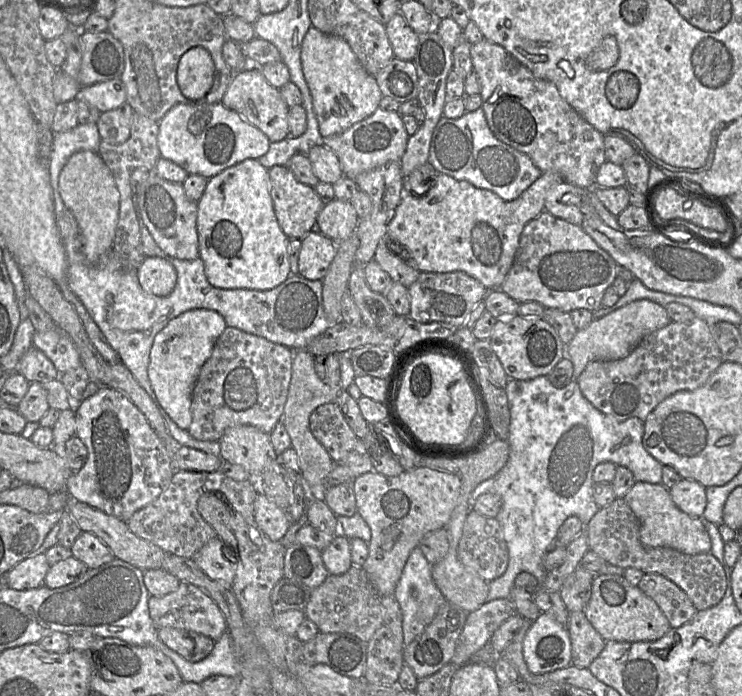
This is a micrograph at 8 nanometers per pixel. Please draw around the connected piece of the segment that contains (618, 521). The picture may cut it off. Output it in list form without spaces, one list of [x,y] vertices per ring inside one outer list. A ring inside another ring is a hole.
[[[623,497],[602,507],[584,529],[589,550],[606,563],[623,569],[636,568],[644,574],[660,574],[683,590],[697,611],[717,605],[726,591],[726,578],[718,560],[710,553],[688,555],[669,547],[650,547],[640,540],[637,517]]]

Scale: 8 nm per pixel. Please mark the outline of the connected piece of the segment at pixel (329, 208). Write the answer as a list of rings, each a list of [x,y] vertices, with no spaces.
[[[335,198],[324,204],[311,231],[323,234],[336,244],[356,232],[358,223],[359,217],[352,204]]]

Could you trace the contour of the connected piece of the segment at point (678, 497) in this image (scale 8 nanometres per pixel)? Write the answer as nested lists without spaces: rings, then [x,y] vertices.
[[[682,478],[669,489],[675,505],[691,517],[702,518],[706,507],[706,488],[698,482]]]

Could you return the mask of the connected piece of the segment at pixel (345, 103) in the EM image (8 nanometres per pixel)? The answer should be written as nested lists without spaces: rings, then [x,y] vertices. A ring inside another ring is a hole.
[[[312,25],[302,41],[301,63],[323,138],[343,133],[380,107],[383,95],[375,77],[363,68],[349,44],[341,37],[322,33]]]

